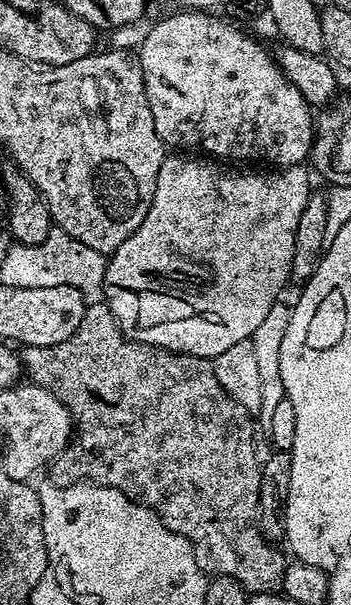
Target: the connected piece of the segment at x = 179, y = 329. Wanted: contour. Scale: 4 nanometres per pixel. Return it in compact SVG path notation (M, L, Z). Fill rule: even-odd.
M165 156L150 211L138 231L107 258L103 300L131 341L215 359L236 343L251 339L277 304L280 288L289 284L298 219L313 189L303 164L268 171L272 173L239 173L224 170L212 159L176 156L180 157Z

